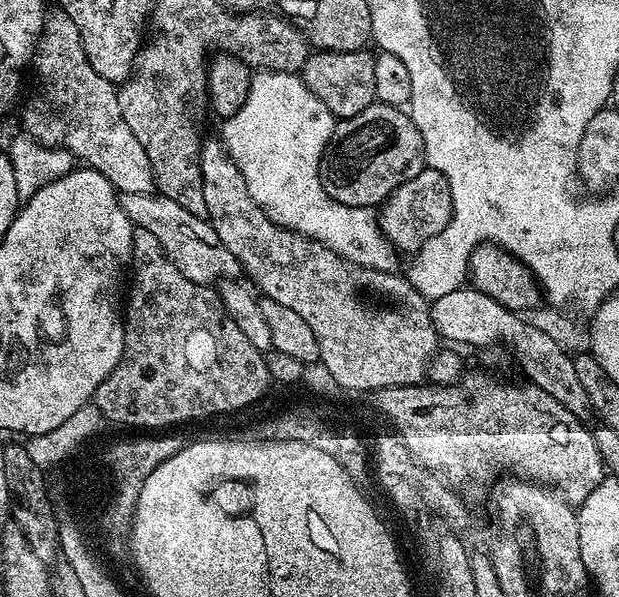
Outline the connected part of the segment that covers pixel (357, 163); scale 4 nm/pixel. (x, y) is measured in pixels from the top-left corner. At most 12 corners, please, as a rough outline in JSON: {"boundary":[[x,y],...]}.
{"boundary":[[374,101],[340,119],[319,176],[377,208],[426,169],[419,128]]}

